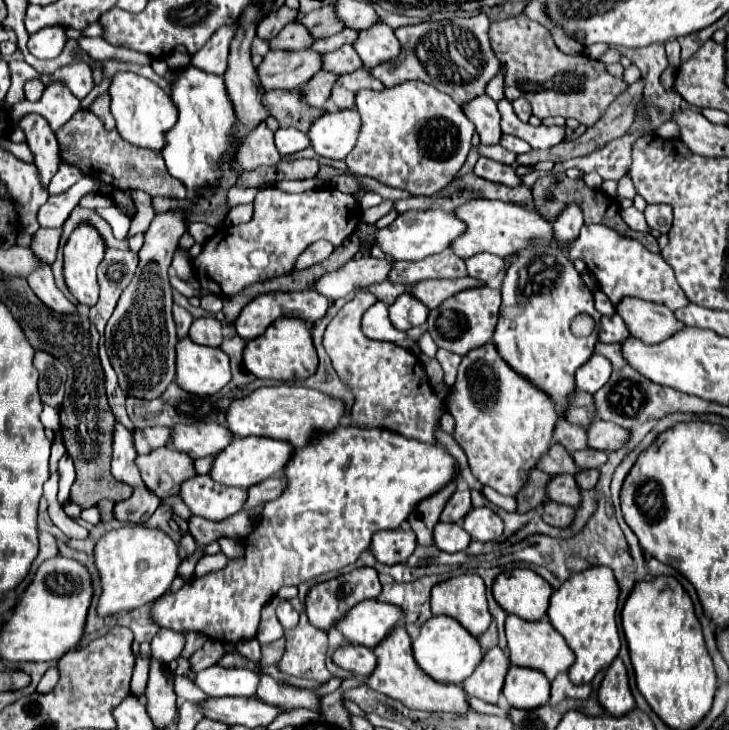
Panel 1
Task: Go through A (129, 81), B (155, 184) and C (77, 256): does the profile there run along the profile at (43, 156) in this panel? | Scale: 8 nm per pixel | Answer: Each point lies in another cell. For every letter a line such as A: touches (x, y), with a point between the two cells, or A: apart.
A: apart
B: touches (58, 146)
C: apart

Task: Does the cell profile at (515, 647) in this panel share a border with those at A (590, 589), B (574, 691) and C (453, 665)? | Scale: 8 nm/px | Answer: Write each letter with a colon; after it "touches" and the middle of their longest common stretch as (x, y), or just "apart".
A: touches (565, 641)
B: touches (559, 673)
C: apart

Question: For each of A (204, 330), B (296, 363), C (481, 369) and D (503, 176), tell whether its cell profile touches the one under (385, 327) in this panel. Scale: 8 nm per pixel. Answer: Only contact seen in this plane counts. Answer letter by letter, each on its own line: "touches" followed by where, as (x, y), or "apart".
A: apart
B: apart
C: apart
D: apart

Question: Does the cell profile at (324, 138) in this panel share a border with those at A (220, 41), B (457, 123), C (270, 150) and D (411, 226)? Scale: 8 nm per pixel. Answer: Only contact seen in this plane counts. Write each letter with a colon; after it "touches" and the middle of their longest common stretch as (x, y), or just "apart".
A: apart
B: touches (358, 133)
C: apart
D: apart

